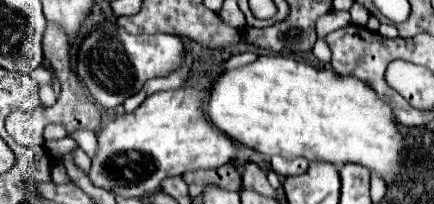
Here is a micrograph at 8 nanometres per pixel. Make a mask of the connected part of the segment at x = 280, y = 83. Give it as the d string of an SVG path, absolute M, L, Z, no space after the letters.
M260 56L252 64L224 70L206 100L206 116L236 144L248 146L256 152L282 158L304 156L312 160L324 160L332 164L356 162L370 170L376 170L386 184L396 176L396 166L400 166L400 150L404 150L402 134L396 128L390 108L376 98L370 86L352 76L338 76L332 70L316 70L306 62L284 56Z

